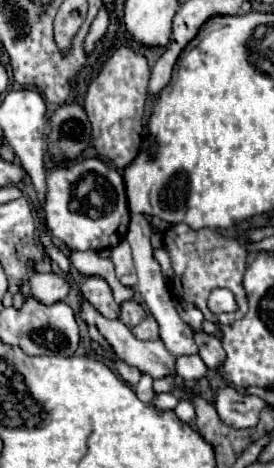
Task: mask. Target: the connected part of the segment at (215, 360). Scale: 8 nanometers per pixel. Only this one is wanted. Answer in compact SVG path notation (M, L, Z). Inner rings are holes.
M198 332L194 334L194 338L196 338L196 344L200 346L200 358L206 362L210 370L216 370L216 366L220 366L220 358L224 358L224 348L220 340L214 336L208 336L206 332Z

